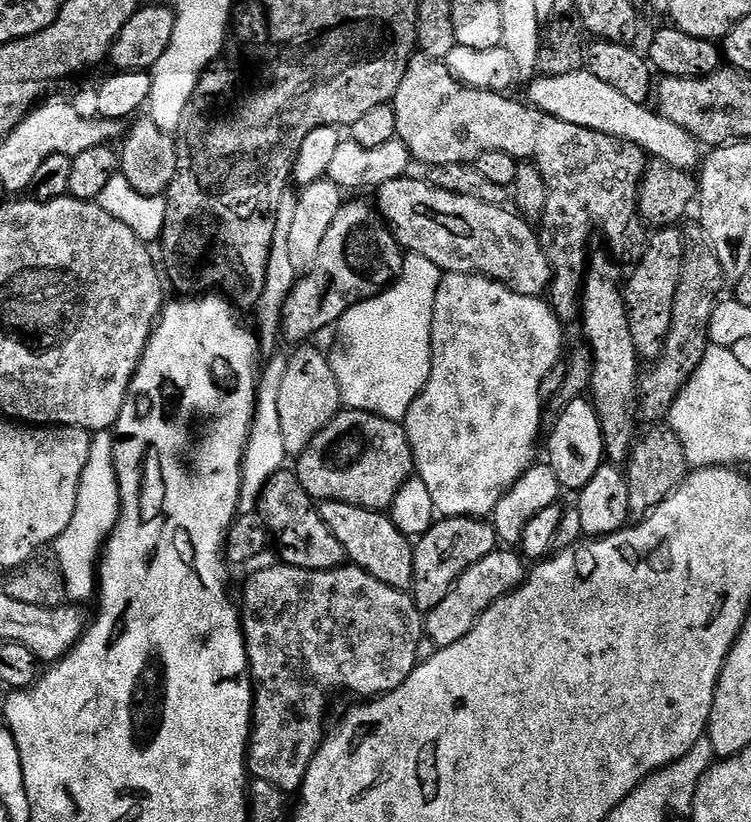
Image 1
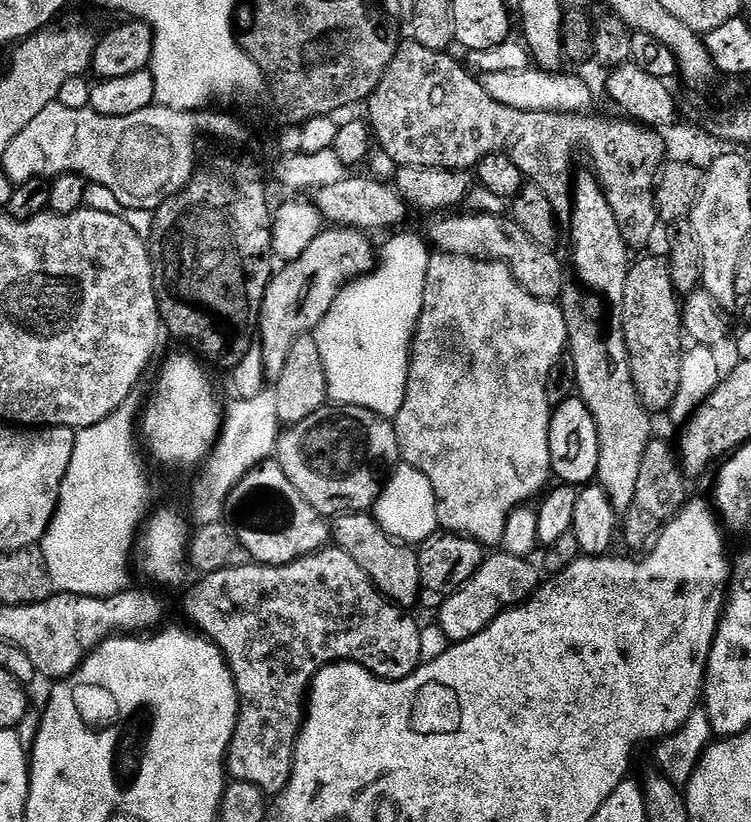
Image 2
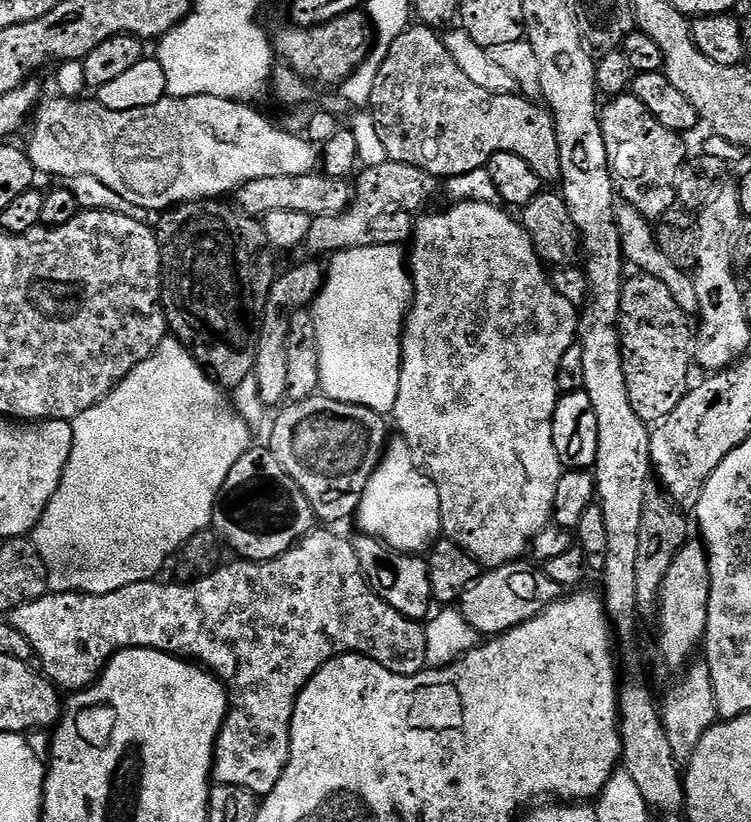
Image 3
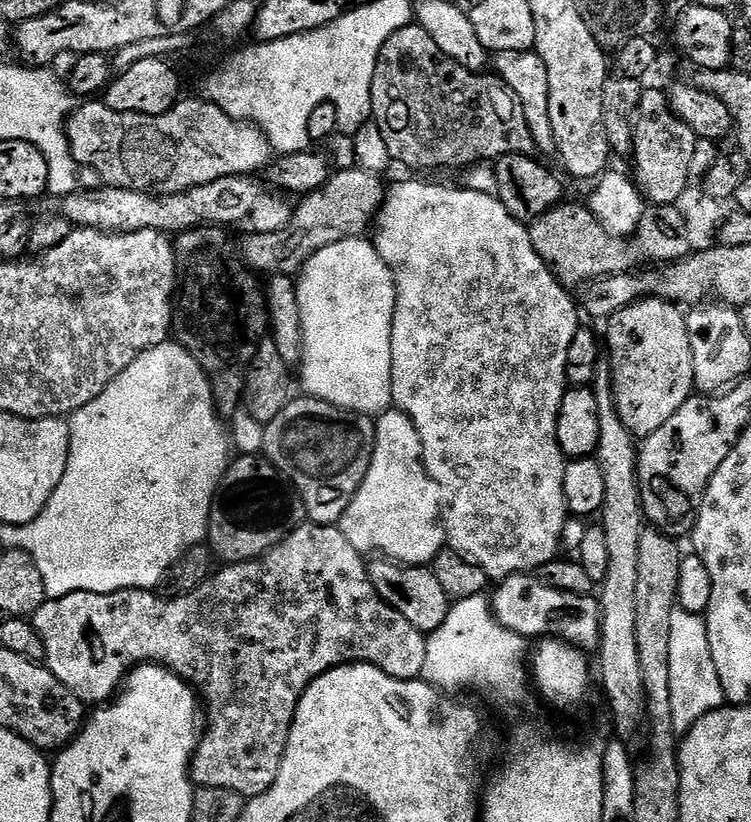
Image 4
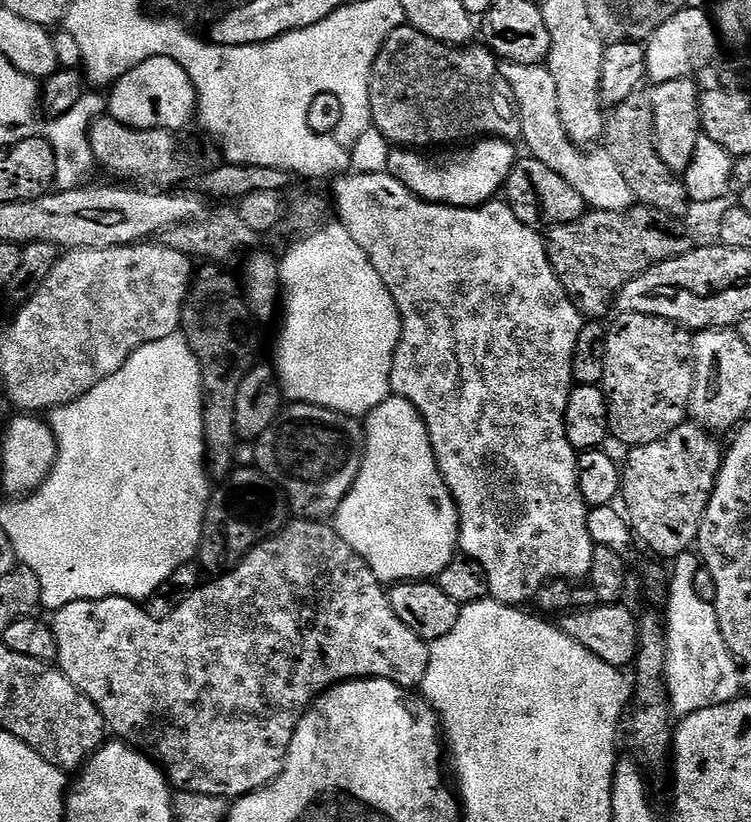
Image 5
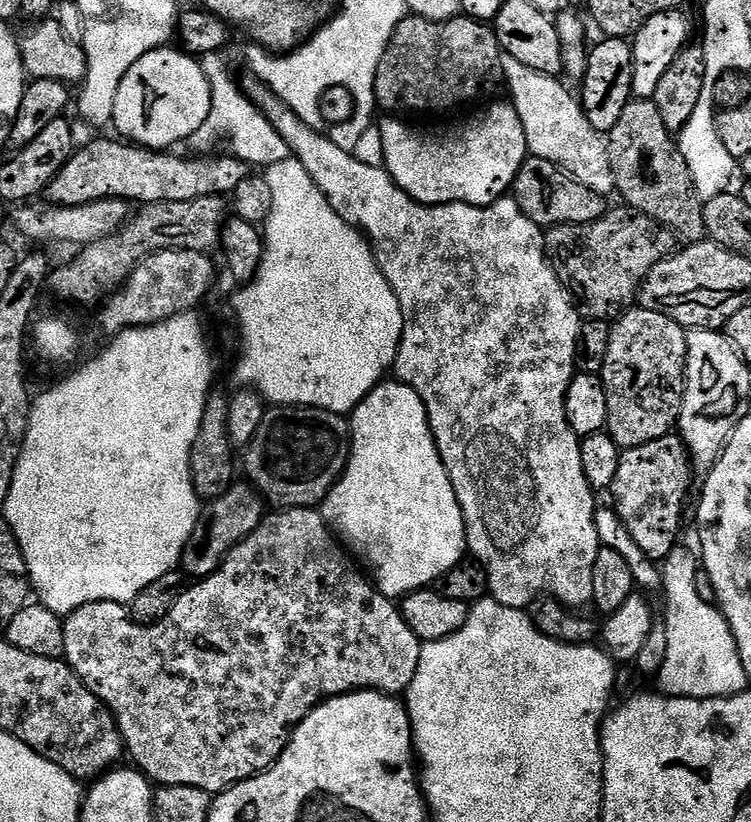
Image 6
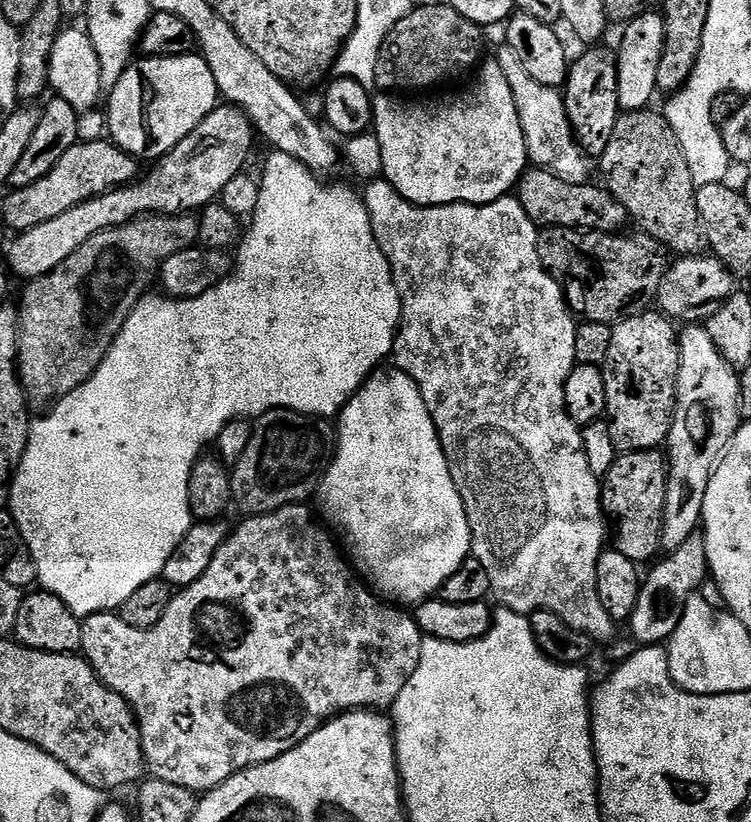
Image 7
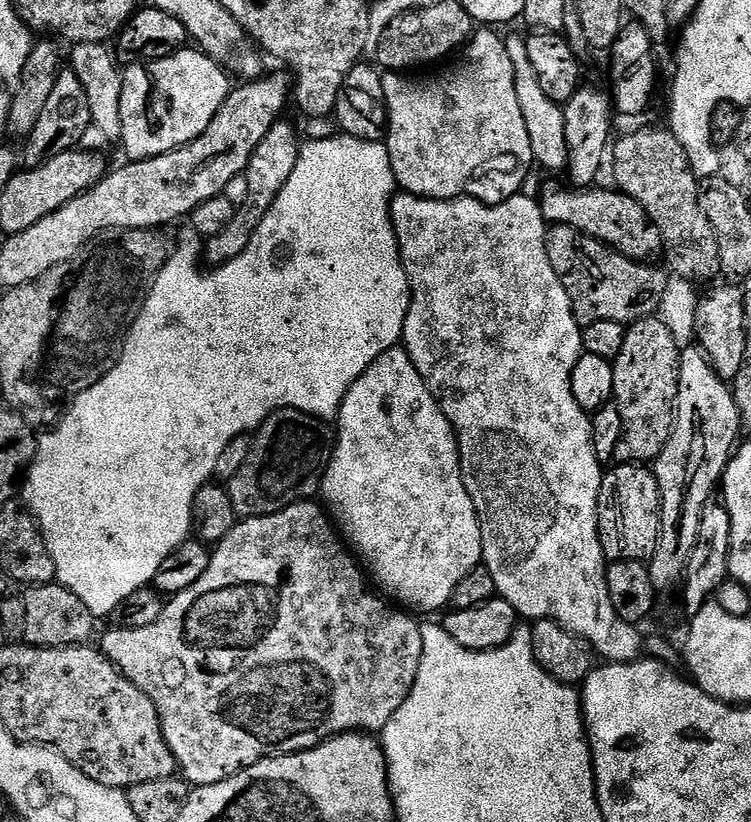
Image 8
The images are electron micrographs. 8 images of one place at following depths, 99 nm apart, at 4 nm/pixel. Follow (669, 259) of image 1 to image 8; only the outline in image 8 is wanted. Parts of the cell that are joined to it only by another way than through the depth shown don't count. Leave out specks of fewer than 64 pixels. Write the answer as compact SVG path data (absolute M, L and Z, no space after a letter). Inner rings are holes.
M660 319L635 320L627 325L622 350L612 364L612 400L622 418L616 464L654 462L667 446L676 419L676 395L680 381L681 349Z

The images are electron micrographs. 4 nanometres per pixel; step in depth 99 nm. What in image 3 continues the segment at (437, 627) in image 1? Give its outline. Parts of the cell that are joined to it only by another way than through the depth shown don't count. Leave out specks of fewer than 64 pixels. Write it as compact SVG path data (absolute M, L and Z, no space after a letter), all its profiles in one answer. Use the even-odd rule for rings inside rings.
M524 563L503 564L500 568L485 571L460 597L459 611L463 612L477 634L491 638L499 636L501 632L509 632L541 616L550 604L561 599L561 589L553 585L543 567L531 568Z

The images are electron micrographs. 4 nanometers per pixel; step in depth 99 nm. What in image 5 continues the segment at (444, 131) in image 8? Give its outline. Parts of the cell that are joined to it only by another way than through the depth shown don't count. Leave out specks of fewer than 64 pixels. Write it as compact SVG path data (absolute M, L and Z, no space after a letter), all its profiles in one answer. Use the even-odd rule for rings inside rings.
M480 138L461 152L449 156L423 156L420 150L392 150L388 154L387 171L400 180L415 196L431 204L450 204L453 208L479 208L501 191L512 165L518 159L513 145L505 139Z

